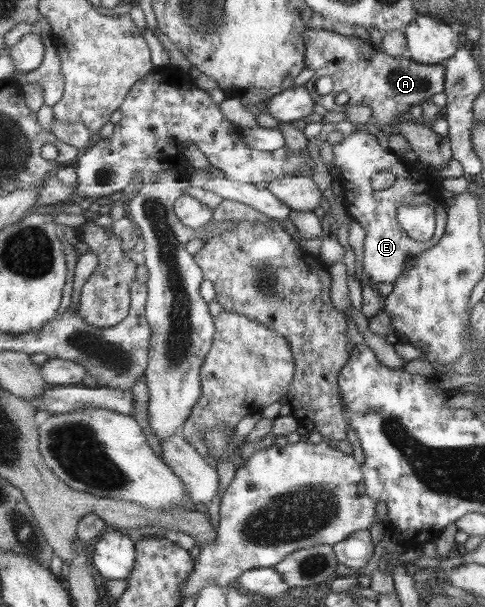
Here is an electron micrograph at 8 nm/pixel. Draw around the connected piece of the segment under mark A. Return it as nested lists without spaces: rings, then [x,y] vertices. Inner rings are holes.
[[[309,26],[305,28],[304,43],[304,67],[313,72],[312,78],[304,84],[305,90],[313,93],[312,101],[326,111],[344,112],[351,105],[367,105],[377,126],[390,130],[413,105],[423,105],[433,95],[444,92],[442,65],[419,65],[406,56],[389,57],[371,42],[366,43],[355,35],[343,37],[327,29],[313,31]],[[325,76],[333,81],[333,89],[328,95],[316,96],[315,82]],[[339,93],[346,93],[349,98],[343,105],[335,104]]]

